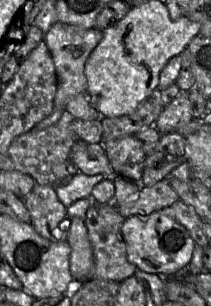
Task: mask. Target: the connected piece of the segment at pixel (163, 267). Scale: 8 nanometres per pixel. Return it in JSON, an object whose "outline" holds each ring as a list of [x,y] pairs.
{"outline":[[[163,210],[146,216],[134,215],[126,218],[122,226],[122,236],[128,261],[138,270],[155,275],[173,275],[187,268],[195,248],[195,242],[188,230]]]}

